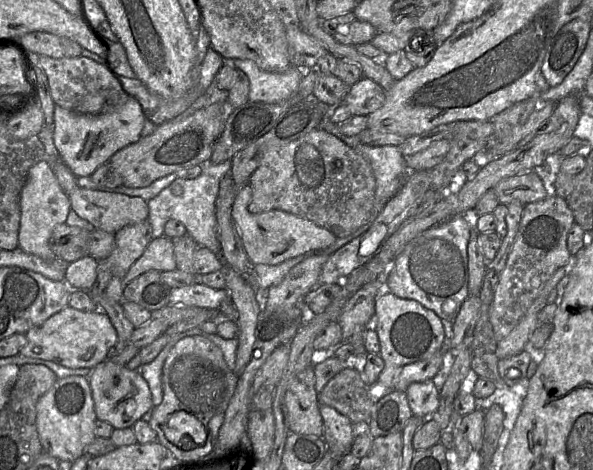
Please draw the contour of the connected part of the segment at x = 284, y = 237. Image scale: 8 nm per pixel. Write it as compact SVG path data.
M248 182L236 192L232 204L232 218L240 232L245 253L254 265L277 265L307 252L327 248L335 243L337 237L332 232L292 213L273 209L252 214L248 209L251 198L252 188Z

